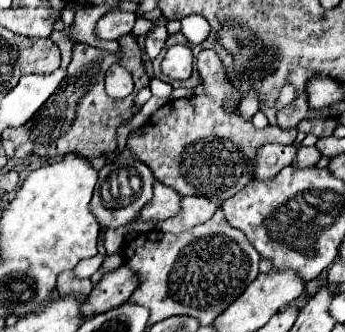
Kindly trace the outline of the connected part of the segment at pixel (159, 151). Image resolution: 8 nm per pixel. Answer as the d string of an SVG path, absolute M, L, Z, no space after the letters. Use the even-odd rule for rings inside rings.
M214 50L199 52L196 68L206 96L190 96L166 102L138 132L128 136L128 148L152 168L156 180L174 188L182 196L204 196L222 202L240 192L252 180L254 156L260 146L268 142L290 144L296 138L296 130L282 130L278 126L258 130L252 126L252 122L242 120L238 110L224 110L222 100L234 92L234 86L228 84L222 62Z

